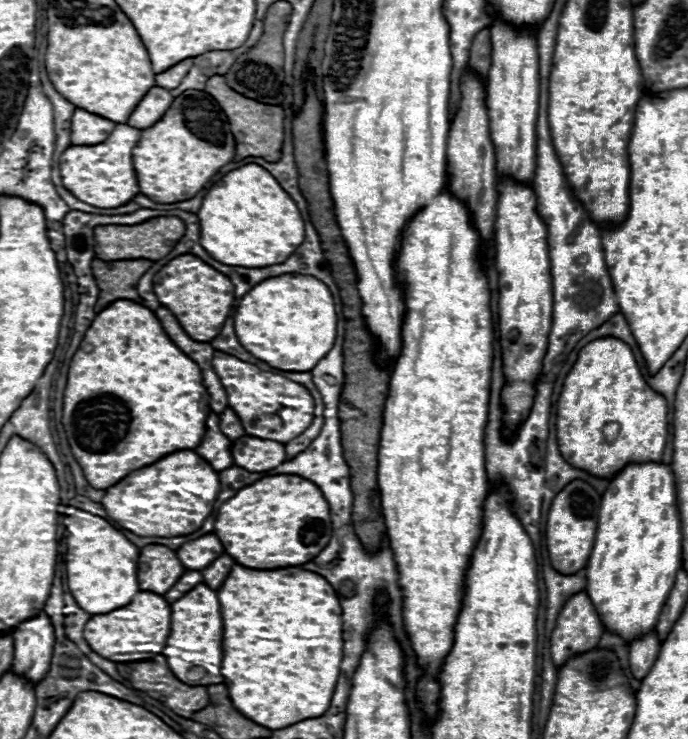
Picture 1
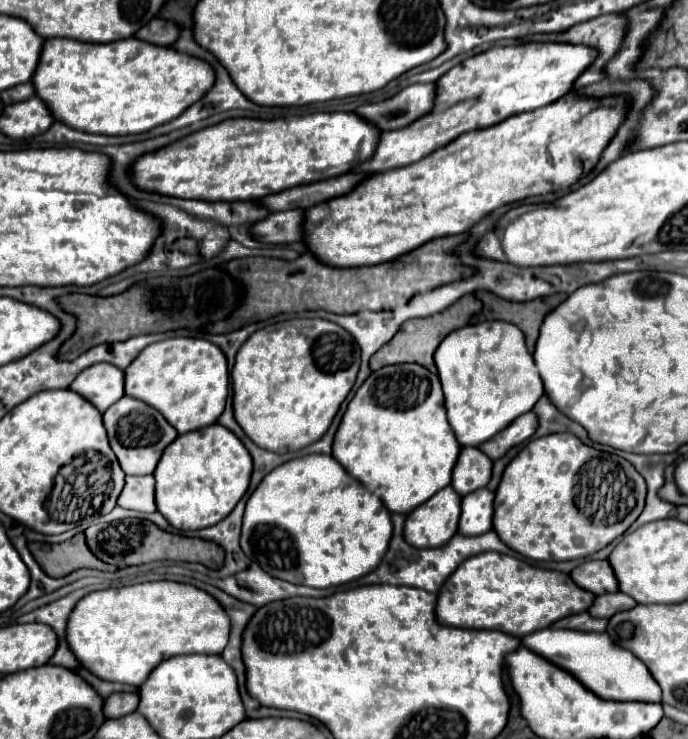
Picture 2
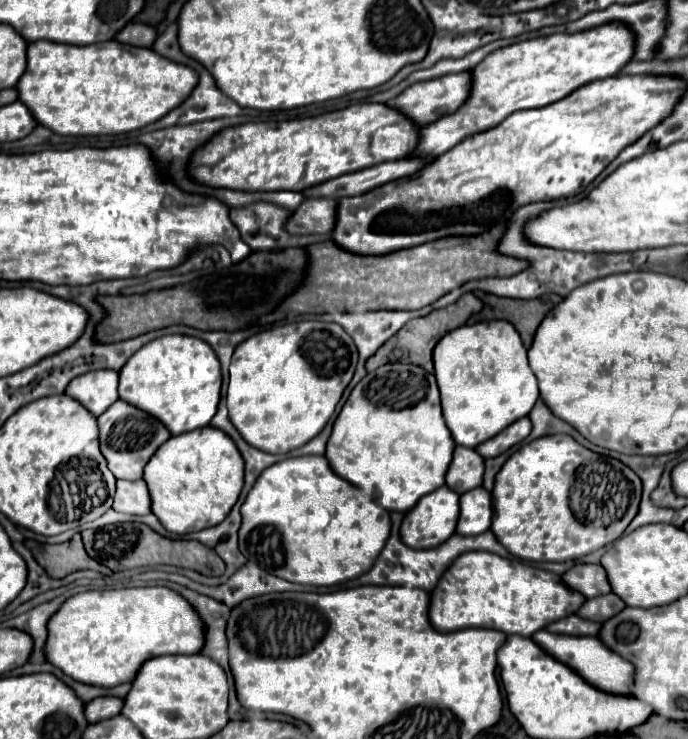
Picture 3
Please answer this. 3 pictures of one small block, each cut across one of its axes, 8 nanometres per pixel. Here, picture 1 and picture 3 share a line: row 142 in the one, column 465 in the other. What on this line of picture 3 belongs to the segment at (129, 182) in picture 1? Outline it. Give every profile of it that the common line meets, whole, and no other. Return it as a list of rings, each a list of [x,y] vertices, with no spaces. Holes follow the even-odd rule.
[[[608,24],[578,34],[552,34],[498,48],[470,72],[472,90],[464,106],[422,126],[418,130],[418,144],[408,158],[436,158],[470,134],[500,124],[512,112],[548,106],[588,82],[616,76],[630,62],[632,54],[634,34],[624,24]]]

